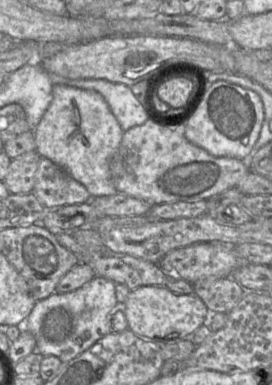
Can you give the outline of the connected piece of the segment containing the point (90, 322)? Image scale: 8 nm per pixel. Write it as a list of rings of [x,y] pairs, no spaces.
[[[96,276],[75,291],[54,292],[36,301],[23,324],[24,329],[35,337],[35,351],[42,356],[56,356],[62,363],[67,363],[109,334],[110,315],[119,307],[115,287],[112,280]]]

